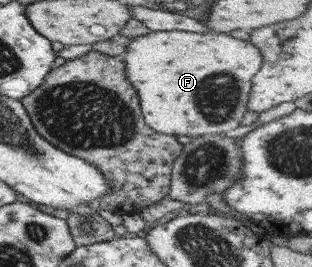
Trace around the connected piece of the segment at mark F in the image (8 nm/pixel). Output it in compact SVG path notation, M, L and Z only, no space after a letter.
M152 31L131 38L128 49L121 55L126 63L126 79L138 91L142 117L162 135L220 134L236 129L248 111L247 103L252 77L262 65L260 51L242 39L218 33L184 33L184 31Z

